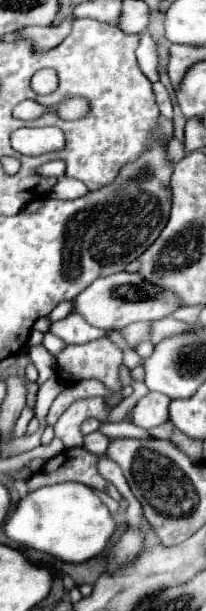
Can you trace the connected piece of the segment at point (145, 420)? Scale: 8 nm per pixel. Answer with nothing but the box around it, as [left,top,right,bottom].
[130,392,170,430]

